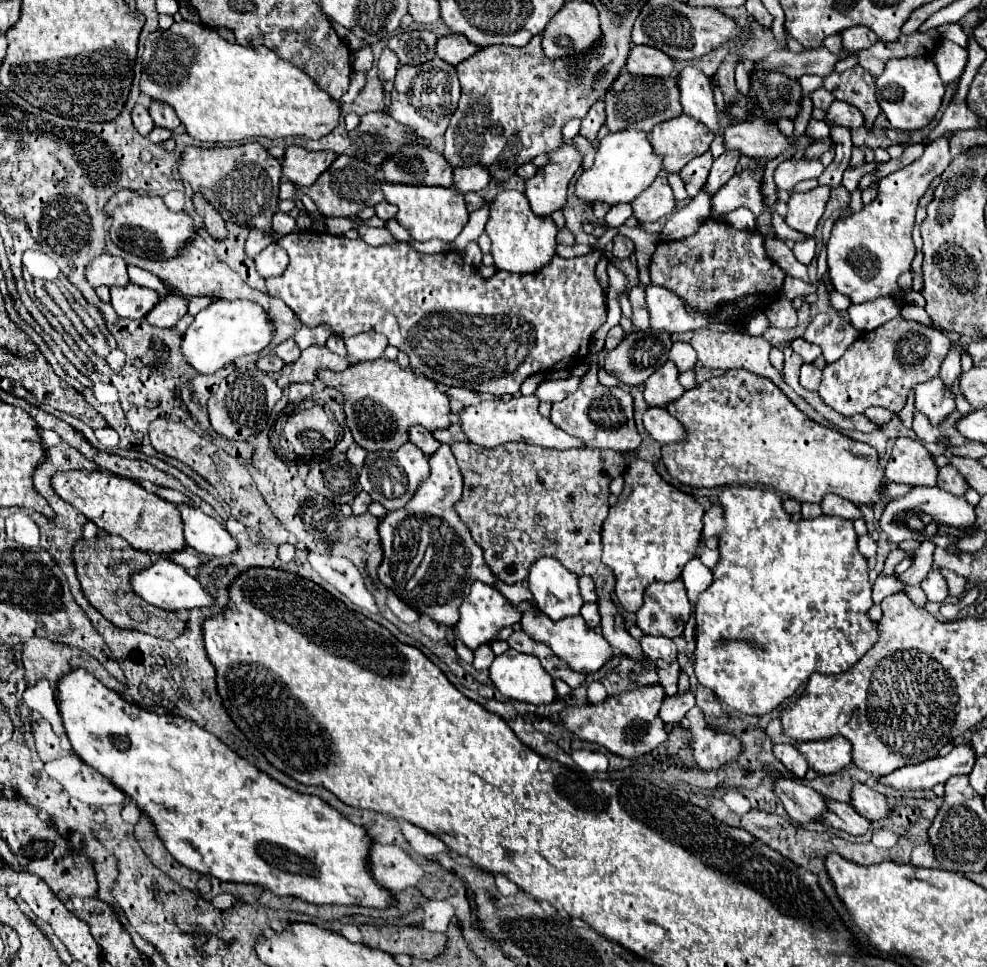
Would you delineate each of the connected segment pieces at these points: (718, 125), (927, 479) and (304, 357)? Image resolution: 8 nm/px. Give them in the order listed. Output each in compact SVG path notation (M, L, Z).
M685 64L677 74L677 86L683 112L703 122L713 134L723 134L723 130L729 126L729 120L725 114L719 114L713 104L711 80L697 66Z
M897 438L885 476L889 482L903 482L911 486L935 486L937 466L925 446L911 438Z
M311 346L301 352L301 358L297 358L291 364L285 364L281 374L289 378L289 382L315 382L317 370L329 368L329 370L345 370L351 364L347 356L337 356L325 346Z

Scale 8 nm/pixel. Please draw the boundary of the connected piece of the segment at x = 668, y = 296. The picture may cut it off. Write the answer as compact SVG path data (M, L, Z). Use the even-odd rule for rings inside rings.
M647 284L645 286L645 296L647 296L647 310L649 310L649 322L651 328L655 330L667 330L667 332L689 332L689 330L699 330L709 326L715 318L701 314L701 312L691 312L685 302L665 290L663 286Z

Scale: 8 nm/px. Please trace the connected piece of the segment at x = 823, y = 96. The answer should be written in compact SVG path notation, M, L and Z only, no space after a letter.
M817 88L817 90L813 90L811 92L811 102L813 102L813 106L815 108L823 108L823 110L827 110L829 108L829 104L833 102L835 98L833 98L833 94L831 92L827 92L825 88Z

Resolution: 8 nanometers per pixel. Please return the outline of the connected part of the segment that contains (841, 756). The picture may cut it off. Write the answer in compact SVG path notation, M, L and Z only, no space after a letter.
M843 736L801 742L797 748L807 756L809 768L819 774L839 772L851 762L851 742L847 742Z

